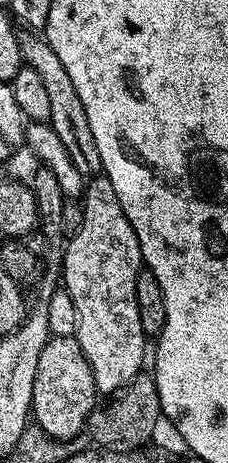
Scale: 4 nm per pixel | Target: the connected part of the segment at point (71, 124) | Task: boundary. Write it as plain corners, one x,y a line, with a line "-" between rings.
26,33
20,38
22,61
25,66
34,67
44,80
48,102
52,113
48,120
51,129
60,137
68,155
85,177
94,177
102,170
100,153
96,149
96,140
92,138
92,128
88,125
88,113
84,113
84,104
76,93
76,85
72,85
72,77
68,77
68,69
64,69
64,61
56,57
53,49
46,44
45,38
38,33

